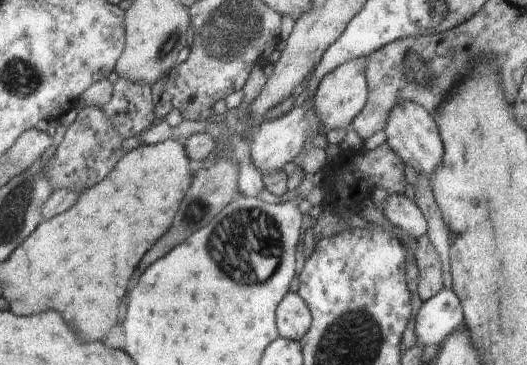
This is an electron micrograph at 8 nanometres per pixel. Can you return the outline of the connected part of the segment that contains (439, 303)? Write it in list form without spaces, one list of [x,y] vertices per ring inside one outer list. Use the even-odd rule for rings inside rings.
[[[443,287],[423,302],[415,318],[414,332],[418,344],[439,347],[453,330],[463,324],[464,312],[453,289]]]

